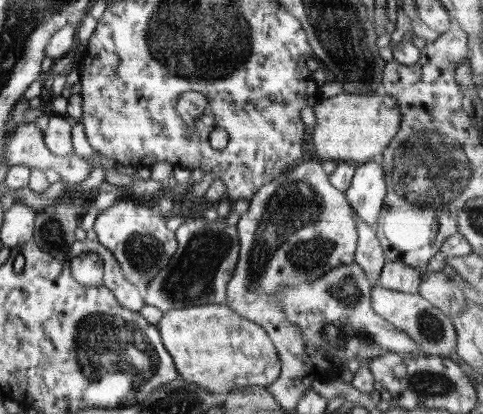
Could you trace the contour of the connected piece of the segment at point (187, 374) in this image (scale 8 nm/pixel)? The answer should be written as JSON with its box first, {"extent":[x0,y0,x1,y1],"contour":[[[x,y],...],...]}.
{"extent":[158,304,281,393],"contour":[[[207,304],[164,312],[158,330],[178,375],[208,392],[230,393],[246,386],[267,387],[280,376],[281,360],[268,333],[226,304]]]}

